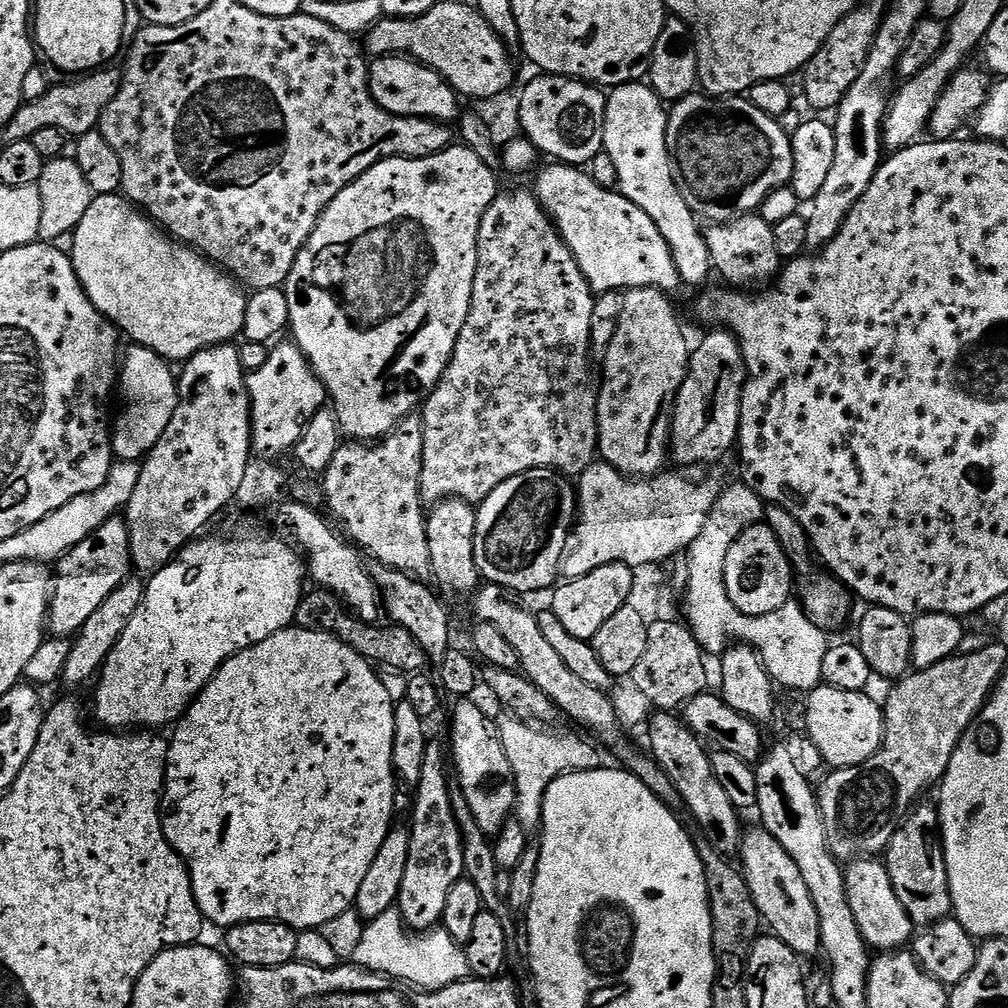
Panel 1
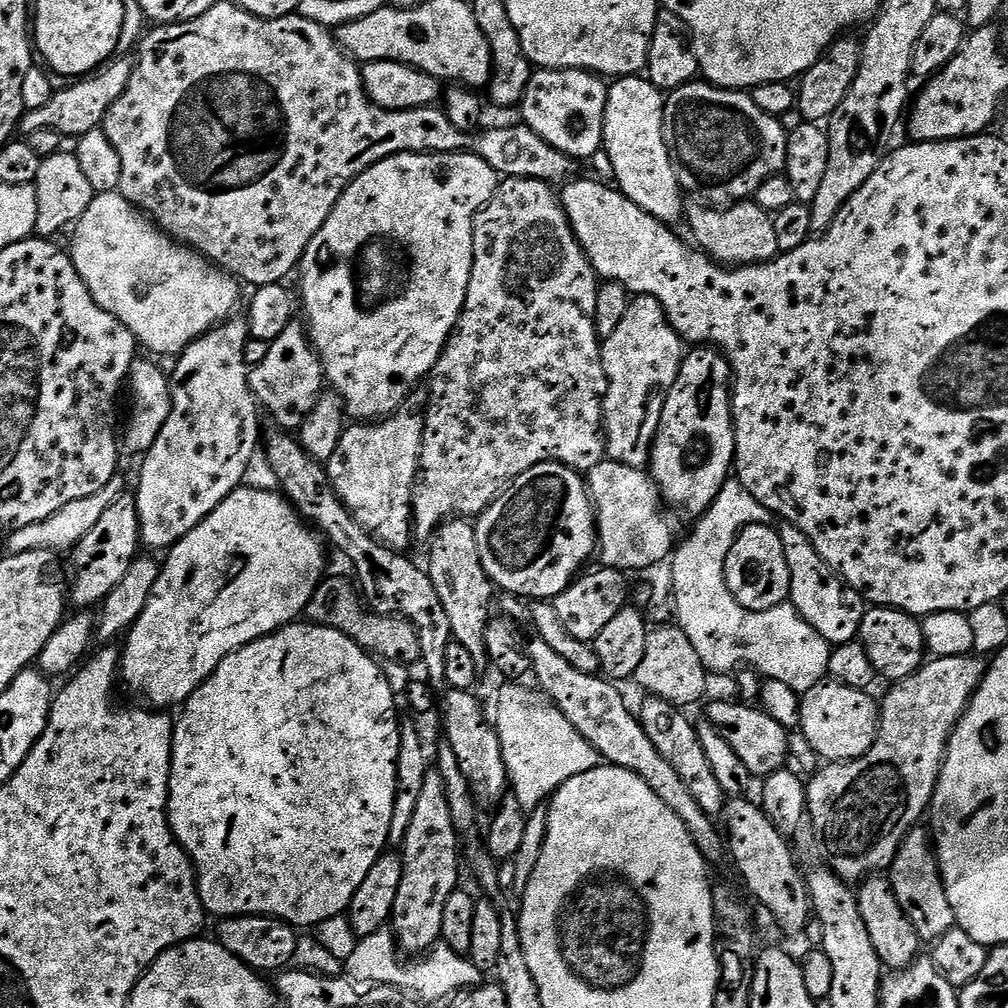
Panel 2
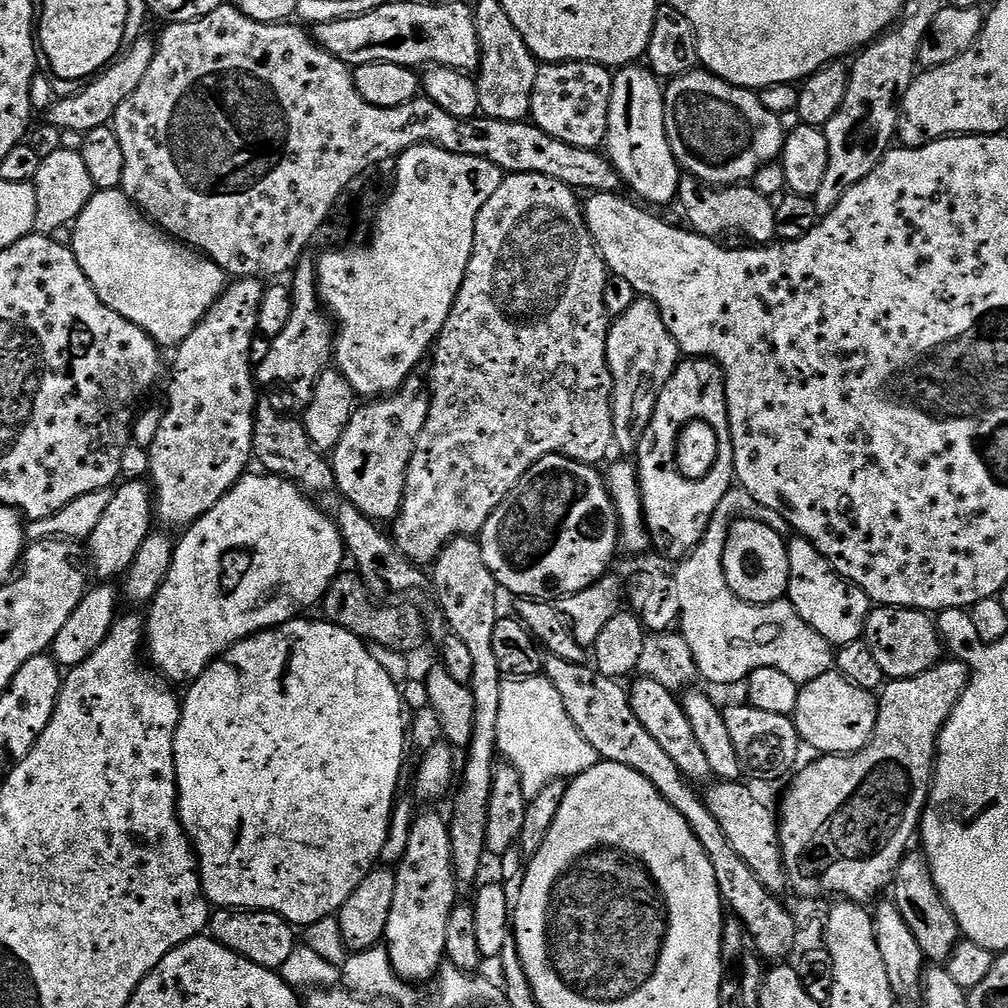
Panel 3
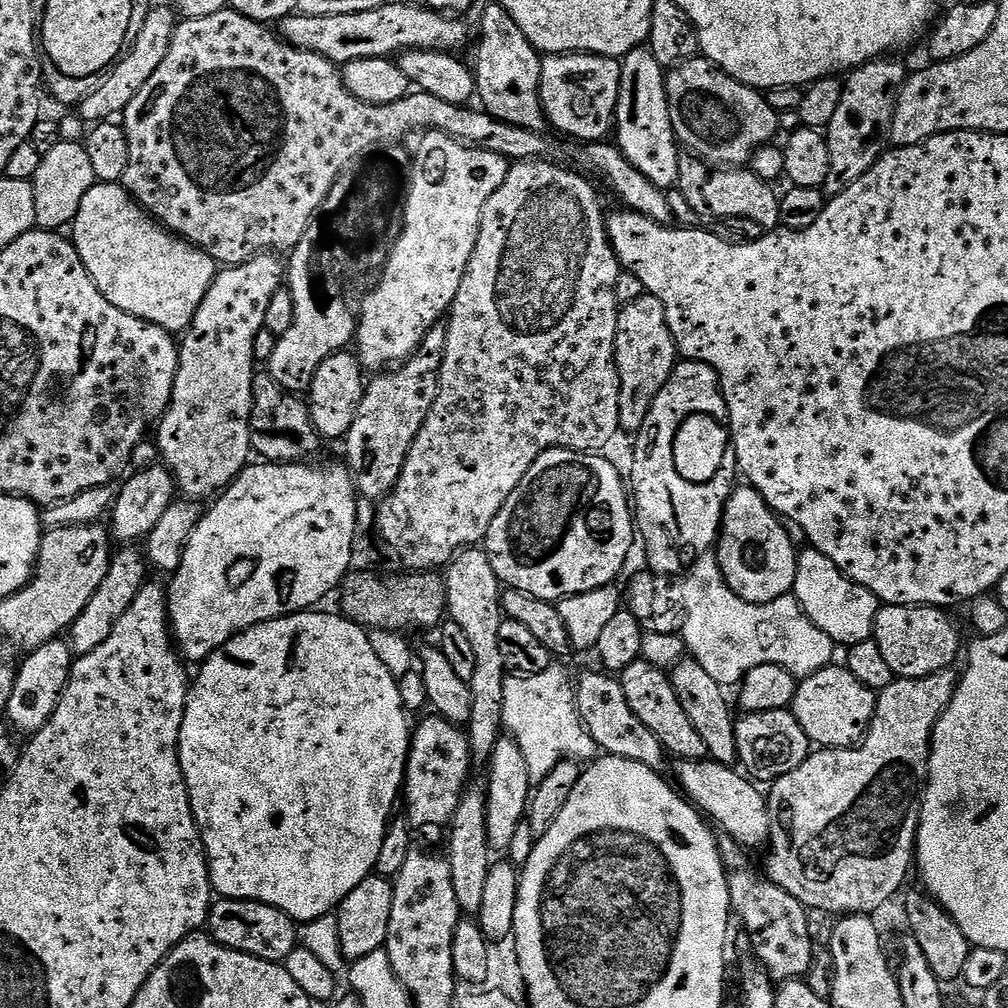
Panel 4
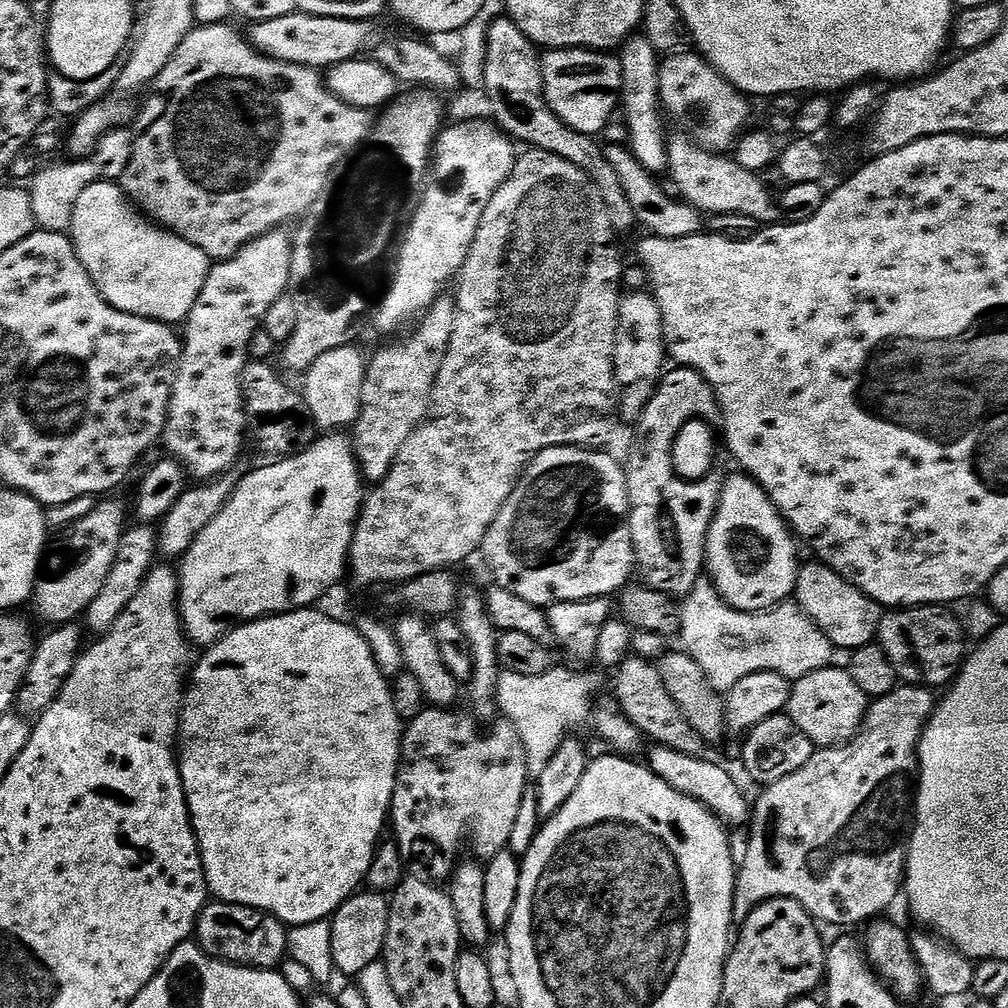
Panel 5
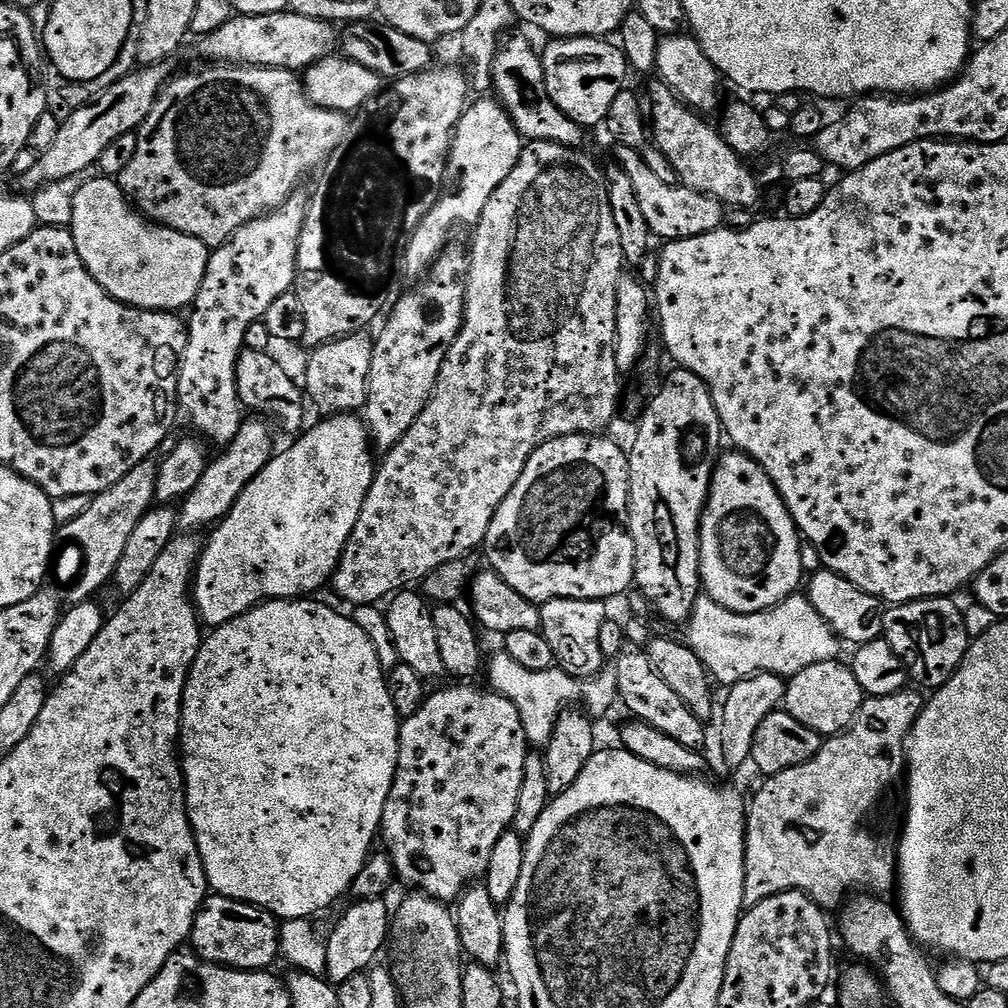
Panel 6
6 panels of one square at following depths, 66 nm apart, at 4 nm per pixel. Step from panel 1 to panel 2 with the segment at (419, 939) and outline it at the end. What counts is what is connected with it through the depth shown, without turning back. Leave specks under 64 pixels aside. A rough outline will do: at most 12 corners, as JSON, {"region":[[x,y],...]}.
{"region":[[388,928],[361,936],[346,962],[364,986],[426,1004],[477,987],[483,971],[442,942],[403,964]]}

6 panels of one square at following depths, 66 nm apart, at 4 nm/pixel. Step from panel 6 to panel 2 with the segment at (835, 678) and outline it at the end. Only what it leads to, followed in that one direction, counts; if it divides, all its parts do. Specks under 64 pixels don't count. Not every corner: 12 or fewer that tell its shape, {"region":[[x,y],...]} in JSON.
{"region":[[825,678],[799,697],[824,762],[862,758],[880,728],[863,688]]}

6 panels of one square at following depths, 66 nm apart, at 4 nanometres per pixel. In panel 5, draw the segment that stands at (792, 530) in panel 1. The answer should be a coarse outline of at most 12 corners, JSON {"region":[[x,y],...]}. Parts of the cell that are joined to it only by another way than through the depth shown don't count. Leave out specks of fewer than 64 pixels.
{"region":[[823,562],[795,603],[837,649],[877,639],[882,605]]}

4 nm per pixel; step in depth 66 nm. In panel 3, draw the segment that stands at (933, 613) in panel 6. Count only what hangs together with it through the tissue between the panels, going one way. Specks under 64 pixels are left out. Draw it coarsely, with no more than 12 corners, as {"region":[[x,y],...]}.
{"region":[[873,607],[862,639],[885,677],[942,659],[937,621],[919,608]]}

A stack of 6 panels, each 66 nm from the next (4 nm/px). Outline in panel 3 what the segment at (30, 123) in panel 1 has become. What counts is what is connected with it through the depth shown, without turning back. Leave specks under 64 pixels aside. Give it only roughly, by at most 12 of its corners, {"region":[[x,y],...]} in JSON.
{"region":[[140,36],[46,116],[65,134],[111,125],[157,41]]}

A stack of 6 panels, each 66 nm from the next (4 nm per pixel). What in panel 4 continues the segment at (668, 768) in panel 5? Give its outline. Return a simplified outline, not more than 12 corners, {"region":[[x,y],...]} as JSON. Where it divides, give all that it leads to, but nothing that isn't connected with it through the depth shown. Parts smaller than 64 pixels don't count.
{"region":[[735,767],[676,768],[679,791],[744,848],[765,843],[766,800]]}

